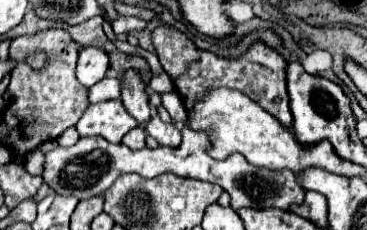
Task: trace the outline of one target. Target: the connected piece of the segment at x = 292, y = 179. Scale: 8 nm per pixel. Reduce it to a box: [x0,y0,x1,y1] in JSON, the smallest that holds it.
[42,122,304,210]

